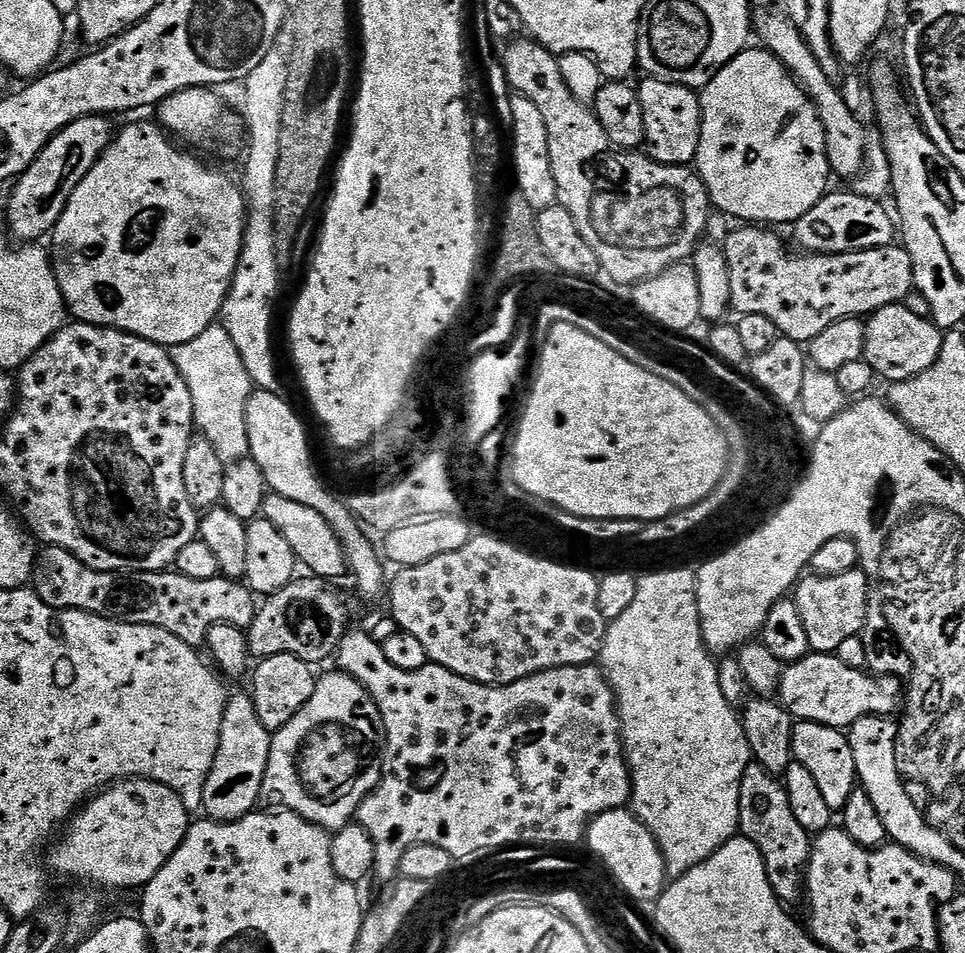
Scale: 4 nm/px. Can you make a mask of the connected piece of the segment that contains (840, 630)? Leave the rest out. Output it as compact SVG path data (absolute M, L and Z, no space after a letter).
M854 567L848 572L833 576L808 574L797 583L794 599L798 606L798 614L802 614L806 634L810 637L811 651L835 654L838 646L846 642L846 638L854 638L863 633L864 626L868 623L870 603L868 580L869 573Z

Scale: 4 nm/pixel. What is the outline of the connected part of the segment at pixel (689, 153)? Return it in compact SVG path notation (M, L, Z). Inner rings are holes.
M644 78L644 81L639 81L638 91L642 102L642 118L646 122L644 138L647 155L657 160L659 164L691 165L698 154L698 142L702 130L702 110L700 109L699 95L685 84L675 84L674 82L651 78Z

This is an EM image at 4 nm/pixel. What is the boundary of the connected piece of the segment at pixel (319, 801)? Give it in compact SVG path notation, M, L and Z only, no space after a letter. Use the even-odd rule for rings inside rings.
M339 670L321 675L310 702L274 733L266 766L264 792L277 800L281 809L297 812L303 820L319 824L325 830L345 828L353 823L360 804L380 784L384 772L384 720L369 692L354 677Z

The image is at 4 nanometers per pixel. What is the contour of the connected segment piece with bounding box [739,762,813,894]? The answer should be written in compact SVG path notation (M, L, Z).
M757 762L749 764L746 774L742 774L739 831L758 846L766 862L772 889L777 894L783 893L783 888L788 888L792 884L791 878L784 876L784 872L809 867L813 837L804 829L802 822L794 818L794 810L790 808L790 798L784 788L783 779L773 776Z

